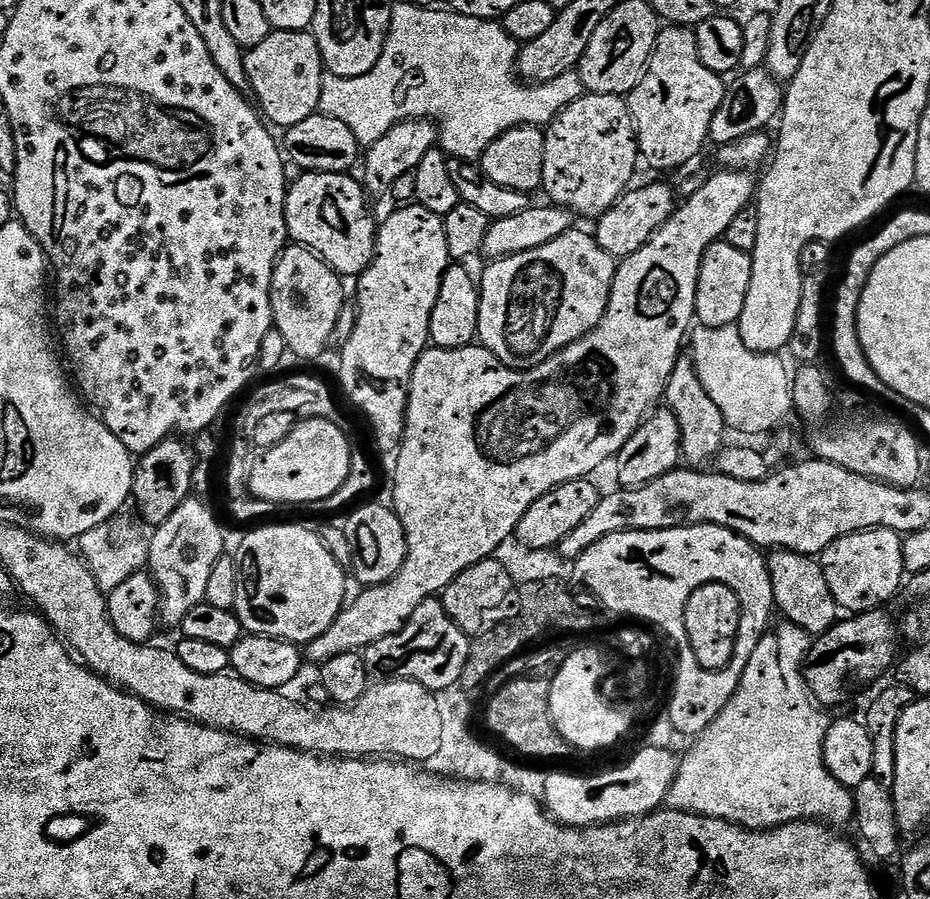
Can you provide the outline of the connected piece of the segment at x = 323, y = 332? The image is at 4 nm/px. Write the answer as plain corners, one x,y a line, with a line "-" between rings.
293,243
280,253
272,275
272,318
275,331
280,332
282,338
286,338
288,351
293,357
296,355
304,360
312,360
315,356
322,355
327,350
332,335
337,335
342,306
346,302
344,288
340,283
342,280
338,273
303,244

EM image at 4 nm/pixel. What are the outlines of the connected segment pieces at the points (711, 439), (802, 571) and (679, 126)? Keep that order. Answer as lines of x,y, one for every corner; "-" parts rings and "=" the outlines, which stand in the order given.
681,355
680,361
674,366
670,382
664,390
664,400
666,406
678,418
683,463
687,467
697,470
707,469
725,447
726,425
722,410
718,410
714,398
710,398
706,386
702,384
702,378
696,369
695,359
691,355
=
783,550
769,551
766,559
779,615
781,612
787,623
802,626
813,638
829,632
841,619
842,609
830,592
830,582
826,582
824,567
819,559
=
675,26
661,27
660,36
652,51
642,82
630,94
632,117
636,123
636,139
640,141
640,154
652,168
680,168
688,164
709,143
708,131
714,116
726,103
725,77
710,70
699,54
699,42
693,29

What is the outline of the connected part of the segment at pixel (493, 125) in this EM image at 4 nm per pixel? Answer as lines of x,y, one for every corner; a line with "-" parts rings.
397,3
392,10
388,41
374,70
358,78
325,75
319,111
346,122
346,126
354,130
361,146
378,142
382,134
403,120
427,118
438,125
439,147
449,157
460,162
476,162
497,138
506,134
506,130
523,124
551,125
562,109
585,95
584,80
576,70
545,84
525,82
518,75
521,45
504,29
503,23
461,16
455,10
447,11
435,12
420,4

